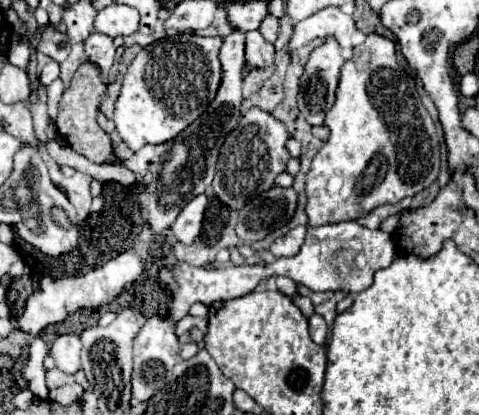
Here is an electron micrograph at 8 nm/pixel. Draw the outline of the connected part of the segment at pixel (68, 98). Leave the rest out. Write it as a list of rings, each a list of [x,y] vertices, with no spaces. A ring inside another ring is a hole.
[[[85,63],[73,75],[71,85],[65,89],[63,99],[59,103],[59,117],[57,117],[59,135],[67,141],[67,145],[71,145],[73,151],[87,157],[91,163],[107,163],[113,155],[111,137],[97,125],[97,113],[99,113],[99,105],[105,97],[105,91],[107,91],[107,85],[105,85],[99,69],[93,63]]]

